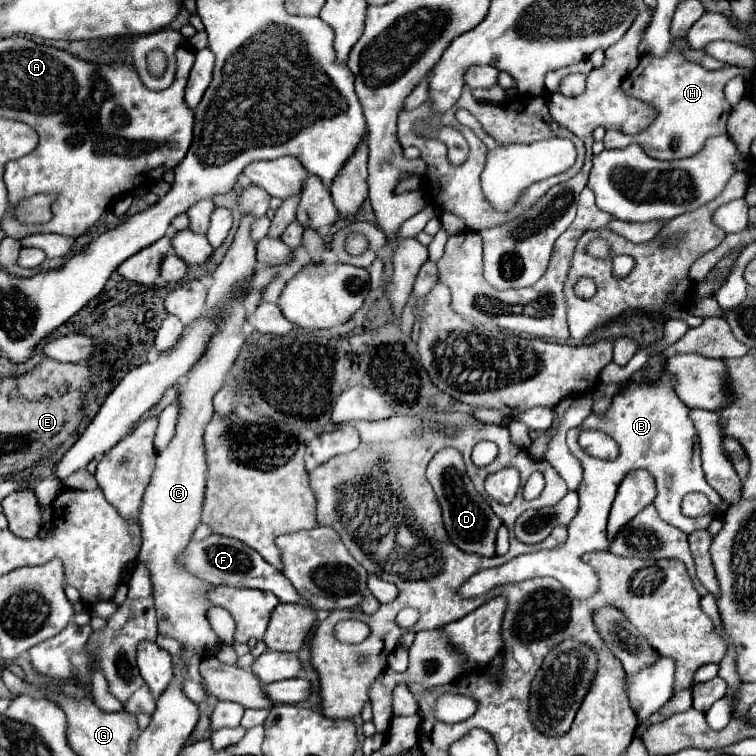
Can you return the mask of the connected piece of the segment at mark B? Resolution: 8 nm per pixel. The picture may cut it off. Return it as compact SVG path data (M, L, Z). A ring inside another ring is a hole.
M663 370L655 382L631 382L623 392L619 392L613 398L613 404L603 418L591 414L589 418L585 418L585 422L581 422L581 426L567 432L567 444L571 448L571 454L579 458L585 470L583 482L577 490L579 512L569 526L569 538L567 538L567 546L573 554L581 556L585 552L609 550L607 532L605 532L607 516L619 484L631 470L649 470L653 474L657 488L653 504L665 522L673 524L685 534L691 534L695 530L705 530L711 524L711 520L715 518L713 514L687 518L681 512L681 500L689 492L703 492L713 508L721 504L721 496L707 484L705 474L701 470L699 438L693 420L689 416L689 410L691 408L687 408L677 398L677 392L673 390L673 378L669 378L669 374L665 374ZM581 430L601 430L607 436L611 436L619 444L619 456L615 460L599 460L589 454L581 454L581 446L577 442Z

